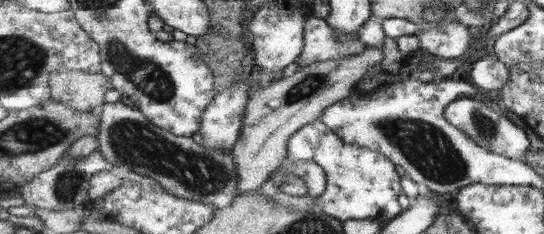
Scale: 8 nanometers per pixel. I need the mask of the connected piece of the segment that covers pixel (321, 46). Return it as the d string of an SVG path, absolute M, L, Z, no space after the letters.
M311 16L304 26L304 49L297 59L299 68L312 63L360 55L368 49L358 32L336 32L327 19Z

